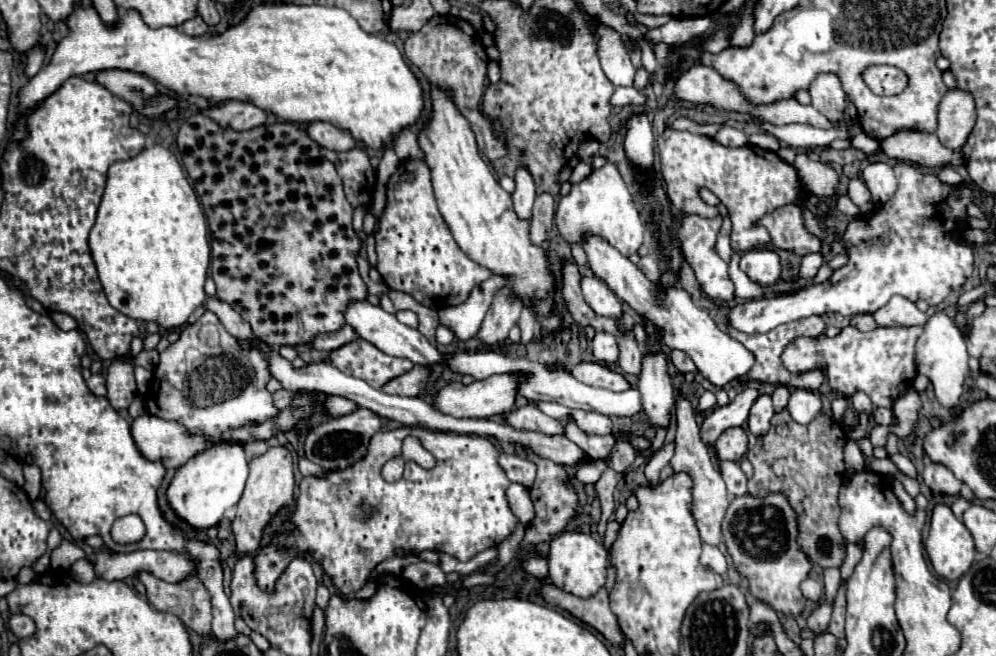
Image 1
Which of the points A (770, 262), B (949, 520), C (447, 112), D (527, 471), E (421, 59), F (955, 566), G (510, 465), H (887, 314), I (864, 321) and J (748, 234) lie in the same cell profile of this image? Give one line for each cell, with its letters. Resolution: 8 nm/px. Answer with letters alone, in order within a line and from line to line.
A
B F
C
D G
E
H
I
J

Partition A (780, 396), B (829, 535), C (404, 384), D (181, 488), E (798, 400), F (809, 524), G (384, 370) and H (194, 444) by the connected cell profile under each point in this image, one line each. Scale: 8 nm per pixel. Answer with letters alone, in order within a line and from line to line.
A
B F
C
D
E
G
H

